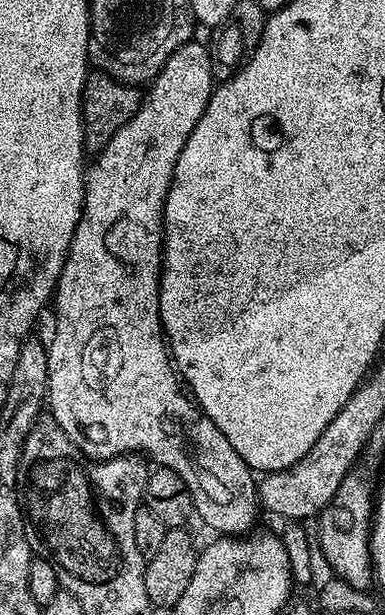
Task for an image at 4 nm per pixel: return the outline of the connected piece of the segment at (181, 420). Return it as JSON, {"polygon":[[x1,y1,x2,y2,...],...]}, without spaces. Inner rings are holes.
{"polygon":[[198,39,174,49,163,70,150,82,140,107,86,166,83,214,75,228,65,267,53,294,55,334,47,345,50,416,83,453,95,461,142,455,156,466,175,469,189,487,200,517,219,533,247,533,261,514,256,474,233,451,233,443,185,392,171,360,159,318,159,278,163,255,163,204,177,159,211,98,213,53]]}

